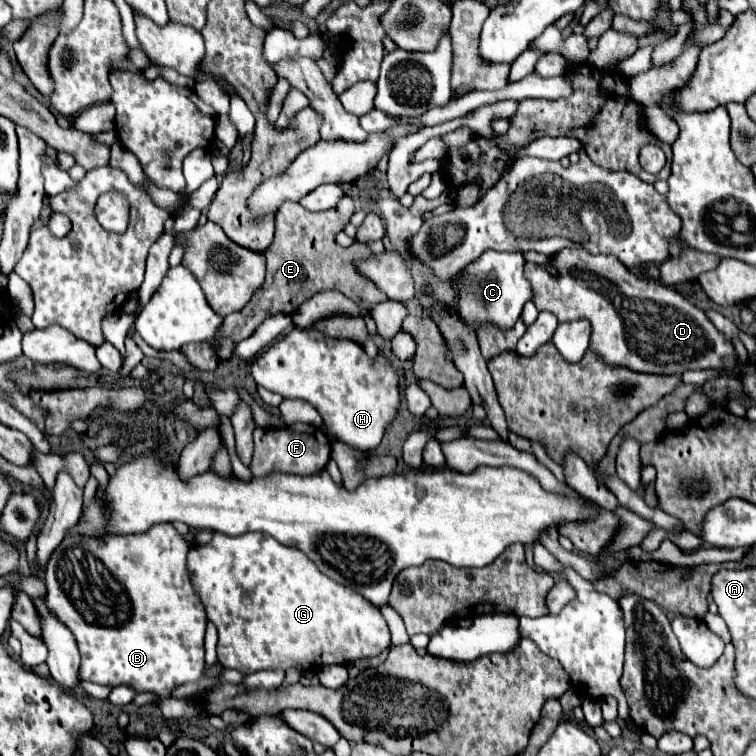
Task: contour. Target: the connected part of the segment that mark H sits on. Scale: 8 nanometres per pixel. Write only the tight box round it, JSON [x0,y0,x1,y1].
[252,327,400,453]

